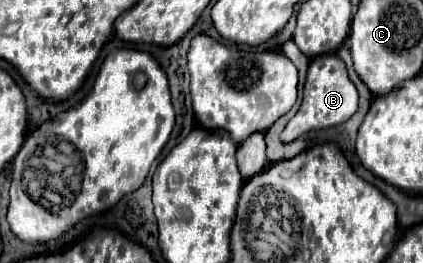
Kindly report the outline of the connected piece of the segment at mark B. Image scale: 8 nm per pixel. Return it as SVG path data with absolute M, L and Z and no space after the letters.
M333 53L319 55L319 57L311 59L311 63L309 63L301 107L299 107L297 115L283 129L281 141L291 143L297 137L305 135L307 131L319 131L319 129L327 129L327 127L333 127L333 125L341 125L355 111L357 111L357 89L351 83L351 79L347 77L345 63Z

